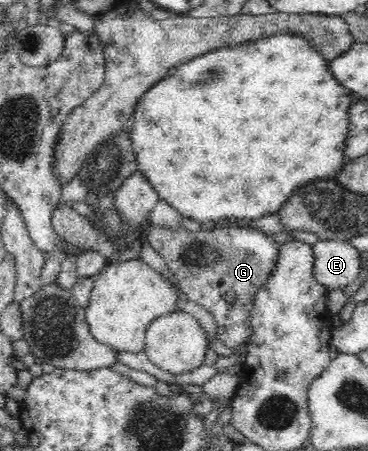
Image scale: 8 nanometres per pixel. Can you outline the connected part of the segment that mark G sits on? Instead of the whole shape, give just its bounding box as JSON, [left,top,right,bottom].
[147,224,279,349]

